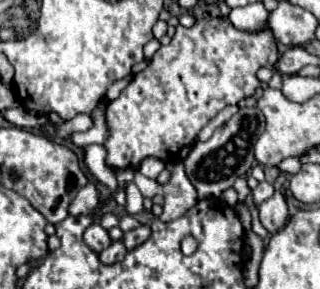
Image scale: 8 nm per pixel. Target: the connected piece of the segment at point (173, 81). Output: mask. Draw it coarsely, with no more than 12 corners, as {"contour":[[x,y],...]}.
{"contour":[[177,26],[107,104],[107,166],[183,162],[275,68],[269,30]]}

